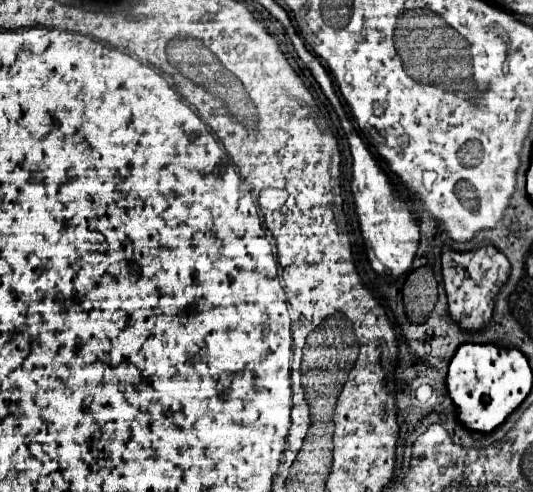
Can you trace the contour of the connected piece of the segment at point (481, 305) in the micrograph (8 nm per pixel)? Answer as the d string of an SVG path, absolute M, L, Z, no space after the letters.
M444 244L440 258L442 258L442 276L448 294L450 316L466 330L480 330L480 326L484 326L492 318L494 298L510 274L510 262L492 244L478 246L470 252L456 252L454 248Z

